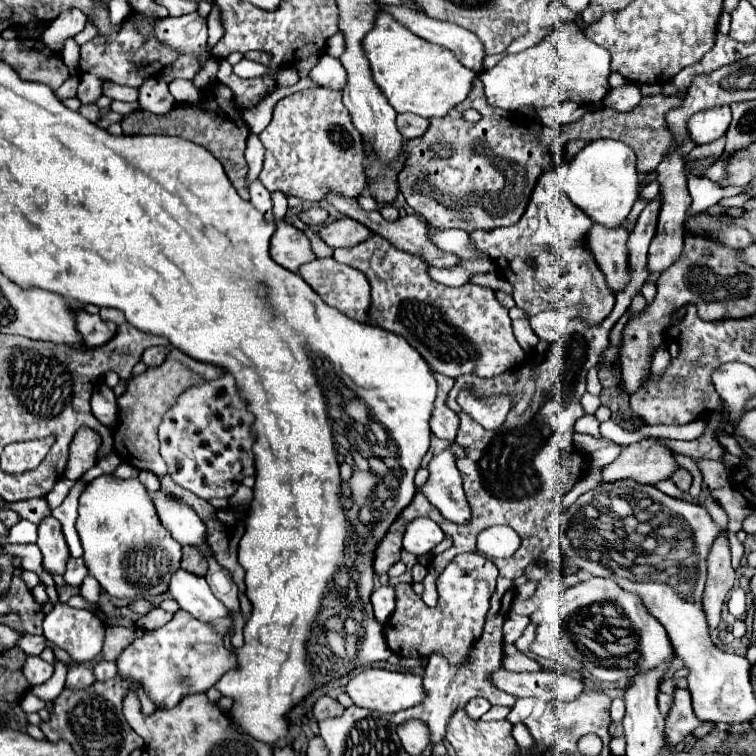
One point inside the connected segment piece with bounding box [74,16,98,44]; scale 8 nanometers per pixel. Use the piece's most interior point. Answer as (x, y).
(90, 31)

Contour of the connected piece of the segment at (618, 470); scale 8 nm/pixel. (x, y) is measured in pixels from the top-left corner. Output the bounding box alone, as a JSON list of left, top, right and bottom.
[602,440,676,484]

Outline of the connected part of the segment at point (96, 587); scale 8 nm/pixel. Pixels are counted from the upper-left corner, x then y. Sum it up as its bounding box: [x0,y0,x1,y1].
[82,574,100,602]

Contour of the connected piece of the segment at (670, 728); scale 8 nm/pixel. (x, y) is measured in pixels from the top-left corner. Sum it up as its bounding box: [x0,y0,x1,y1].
[666,688,704,750]

